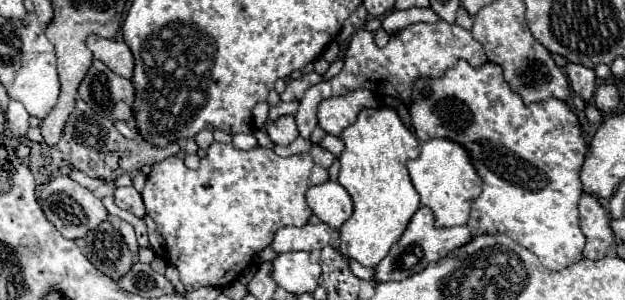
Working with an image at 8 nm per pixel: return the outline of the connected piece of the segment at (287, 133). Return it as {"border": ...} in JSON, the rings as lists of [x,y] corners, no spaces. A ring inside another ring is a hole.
{"border":[[[283,115],[277,121],[269,121],[265,125],[265,131],[275,145],[289,145],[299,135],[295,117],[291,117],[291,115]]]}

